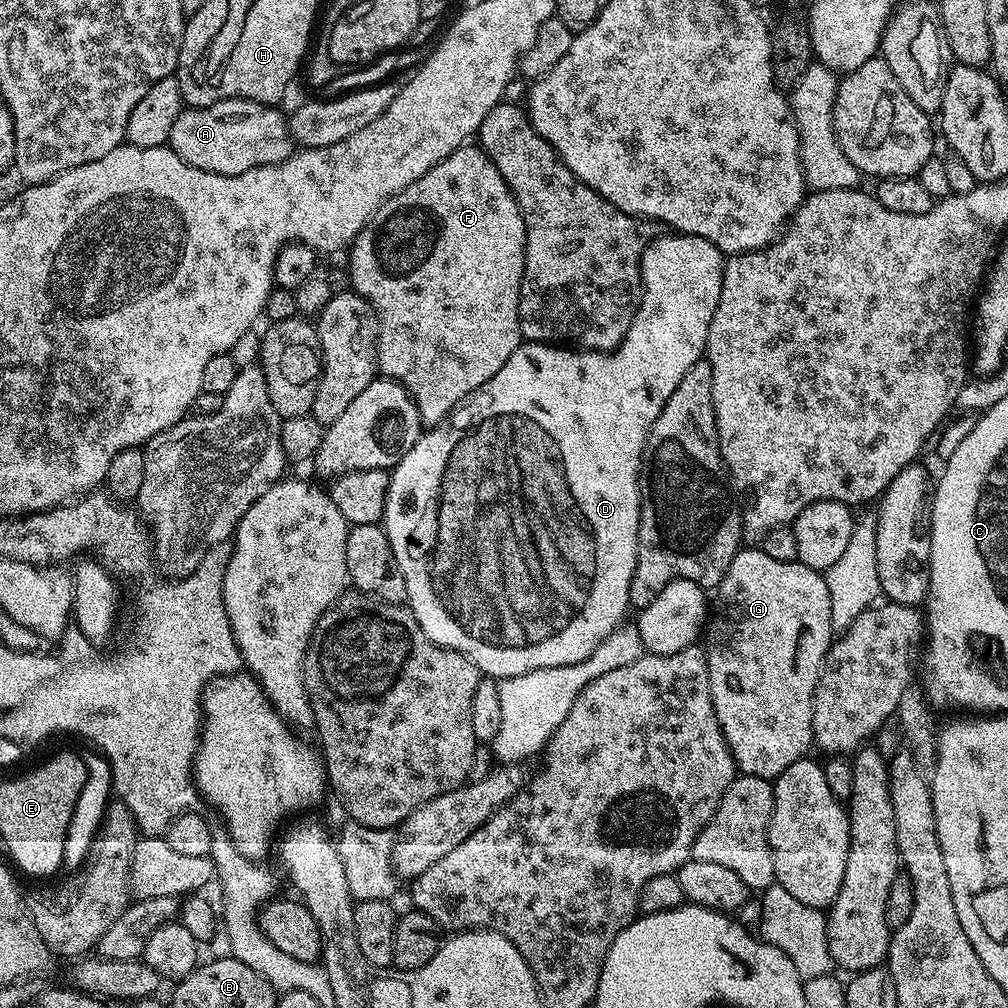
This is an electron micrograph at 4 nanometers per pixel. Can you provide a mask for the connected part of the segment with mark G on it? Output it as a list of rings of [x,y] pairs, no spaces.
[[[744,546],[737,552],[734,562],[730,562],[730,570],[726,570],[714,595],[716,609],[711,609],[711,623],[706,628],[714,714],[718,714],[722,734],[736,759],[737,769],[745,776],[775,781],[786,766],[794,766],[794,762],[805,759],[809,755],[808,747],[811,749],[814,744],[812,699],[834,639],[830,593],[824,576],[817,569],[807,568],[796,560],[777,562],[759,546]]]

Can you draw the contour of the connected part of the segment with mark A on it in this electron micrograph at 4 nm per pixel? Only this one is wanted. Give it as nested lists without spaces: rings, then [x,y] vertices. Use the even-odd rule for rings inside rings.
[[[219,100],[208,108],[185,107],[174,118],[174,126],[170,129],[167,147],[182,158],[190,166],[198,166],[198,170],[210,170],[214,174],[242,174],[246,170],[254,170],[258,166],[281,164],[294,151],[294,141],[285,113],[271,104],[259,104],[253,100]]]

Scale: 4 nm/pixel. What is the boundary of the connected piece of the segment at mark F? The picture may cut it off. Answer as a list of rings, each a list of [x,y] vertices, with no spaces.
[[[469,142],[464,147],[454,150],[448,158],[438,162],[422,178],[410,182],[400,192],[382,202],[378,210],[368,219],[366,226],[356,235],[356,239],[350,245],[348,256],[348,280],[351,291],[357,292],[363,300],[372,305],[375,323],[378,325],[376,333],[376,367],[381,377],[396,380],[410,393],[413,402],[418,406],[418,414],[423,423],[435,426],[444,423],[452,415],[454,409],[463,404],[474,392],[480,391],[502,366],[506,366],[506,358],[514,354],[514,350],[520,347],[522,337],[520,335],[520,283],[524,273],[524,251],[526,250],[526,226],[520,213],[518,202],[510,190],[510,186],[498,174],[498,166],[490,162],[490,158],[484,153],[483,148]]]

